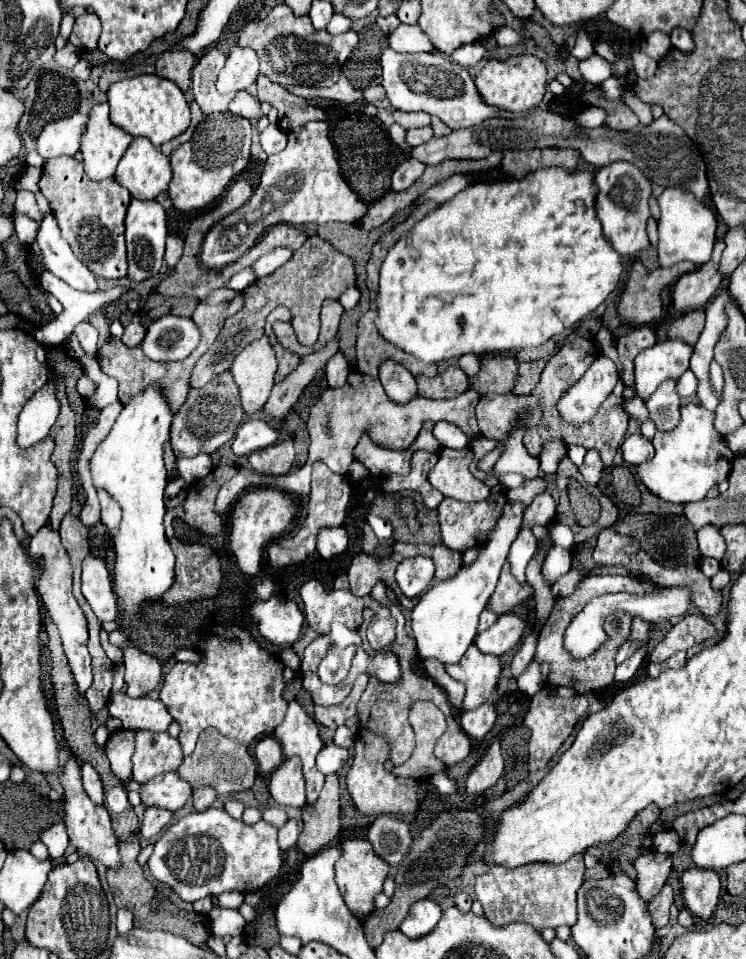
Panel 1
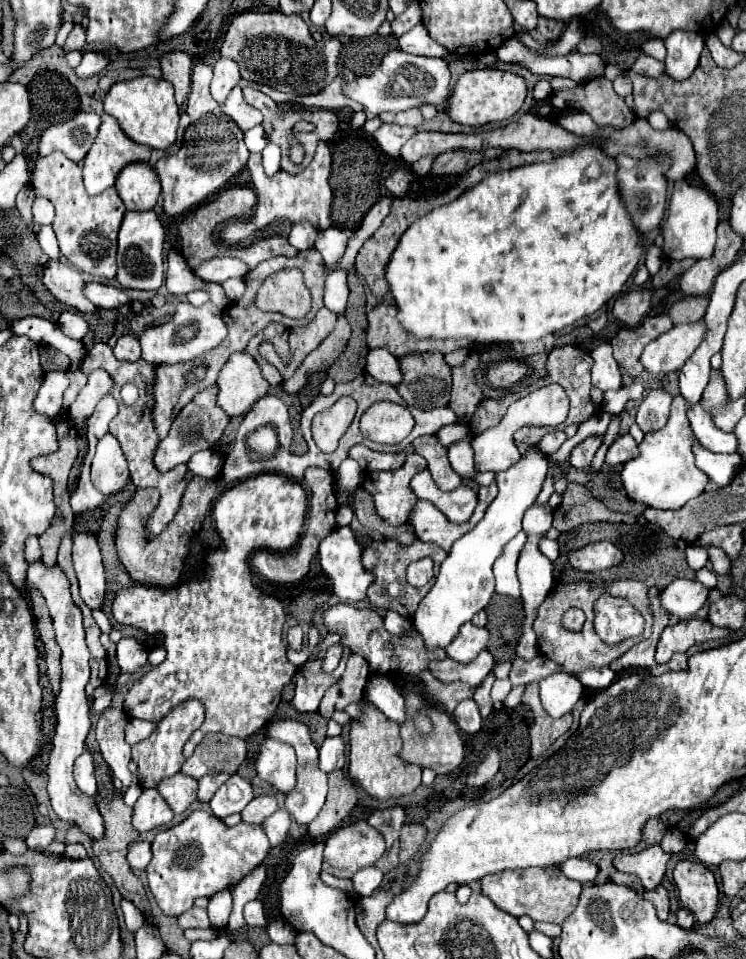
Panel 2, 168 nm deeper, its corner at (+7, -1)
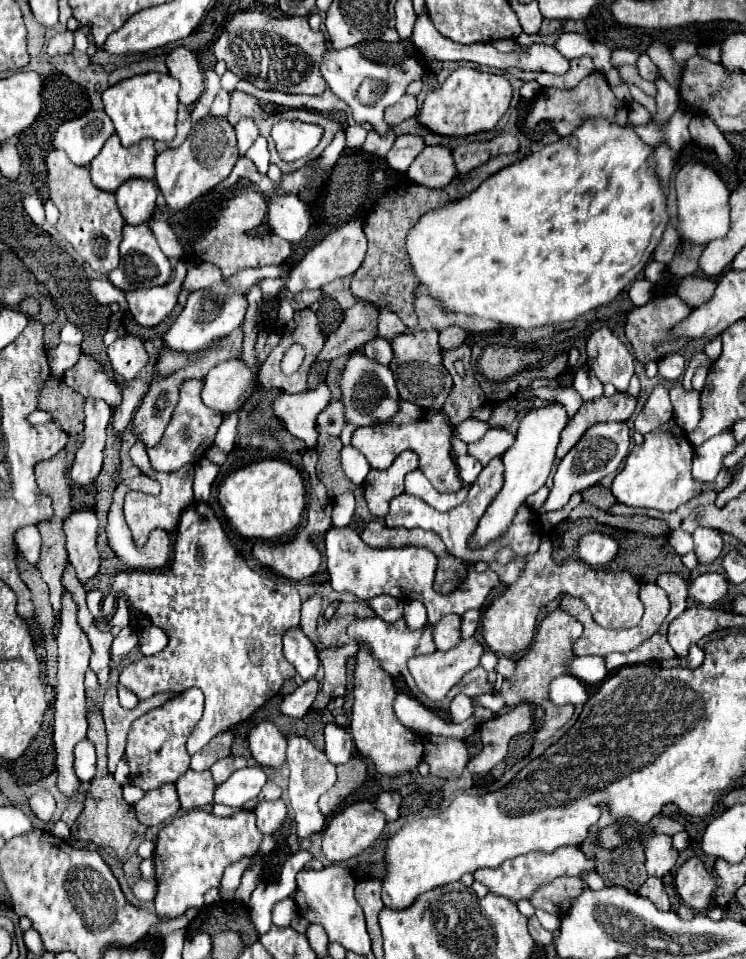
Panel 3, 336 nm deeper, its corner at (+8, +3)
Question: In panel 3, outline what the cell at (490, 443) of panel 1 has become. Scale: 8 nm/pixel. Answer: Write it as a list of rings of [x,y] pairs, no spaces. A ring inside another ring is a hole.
[[[490,429],[482,439],[468,445],[468,455],[486,465],[492,457],[500,457],[512,445],[514,435],[508,429]]]

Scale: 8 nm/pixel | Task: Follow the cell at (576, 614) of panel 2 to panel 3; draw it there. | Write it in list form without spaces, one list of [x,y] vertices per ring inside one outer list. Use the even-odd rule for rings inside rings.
[[[554,609],[548,613],[548,617],[540,623],[538,631],[536,631],[536,637],[534,637],[534,643],[530,647],[530,651],[518,661],[516,665],[516,671],[512,673],[512,677],[504,679],[502,681],[502,687],[500,687],[500,695],[504,697],[504,703],[506,707],[514,707],[514,703],[538,703],[544,707],[546,711],[546,721],[544,721],[544,727],[536,733],[534,741],[544,741],[548,737],[554,735],[554,731],[558,731],[574,713],[574,705],[554,705],[550,703],[550,697],[548,697],[548,687],[550,683],[554,681],[556,675],[568,675],[568,663],[574,659],[574,653],[572,653],[572,645],[574,641],[582,635],[582,623],[576,621],[574,617],[570,617],[566,611],[562,609]]]

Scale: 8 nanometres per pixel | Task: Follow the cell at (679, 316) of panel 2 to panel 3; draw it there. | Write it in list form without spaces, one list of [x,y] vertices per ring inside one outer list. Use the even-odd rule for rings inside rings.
[[[686,275],[678,285],[678,297],[682,297],[692,309],[706,303],[716,289],[716,279],[704,275]]]

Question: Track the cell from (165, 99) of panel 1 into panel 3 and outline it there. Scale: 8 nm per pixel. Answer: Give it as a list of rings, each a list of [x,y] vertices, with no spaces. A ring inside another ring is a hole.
[[[144,73],[120,81],[102,93],[104,111],[116,127],[124,147],[152,137],[154,141],[170,143],[176,135],[176,111],[178,111],[178,81],[164,73]]]

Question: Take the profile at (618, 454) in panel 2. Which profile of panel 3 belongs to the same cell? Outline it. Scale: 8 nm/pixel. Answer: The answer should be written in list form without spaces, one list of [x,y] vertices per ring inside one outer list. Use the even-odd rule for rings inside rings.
[[[604,421],[604,423],[594,423],[582,439],[566,453],[566,457],[560,461],[558,471],[554,475],[554,487],[546,499],[546,503],[540,507],[540,513],[556,511],[562,509],[572,493],[580,493],[586,487],[596,485],[602,477],[618,471],[620,463],[626,459],[630,453],[630,427],[622,421]]]

